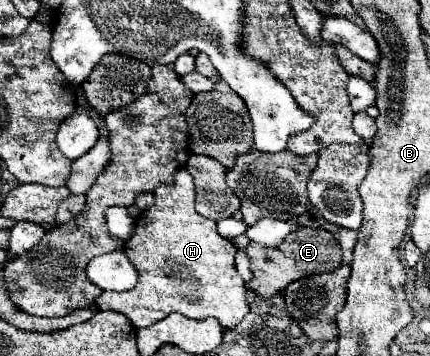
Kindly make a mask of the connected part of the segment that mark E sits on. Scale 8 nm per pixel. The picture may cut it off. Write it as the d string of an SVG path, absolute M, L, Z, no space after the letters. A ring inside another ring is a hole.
M301 227L299 231L289 233L283 239L281 247L261 247L259 243L249 243L245 251L251 259L251 273L253 273L251 281L247 281L245 287L263 299L281 293L291 281L297 281L309 273L315 275L315 273L335 271L343 261L337 239L329 231L315 227Z

